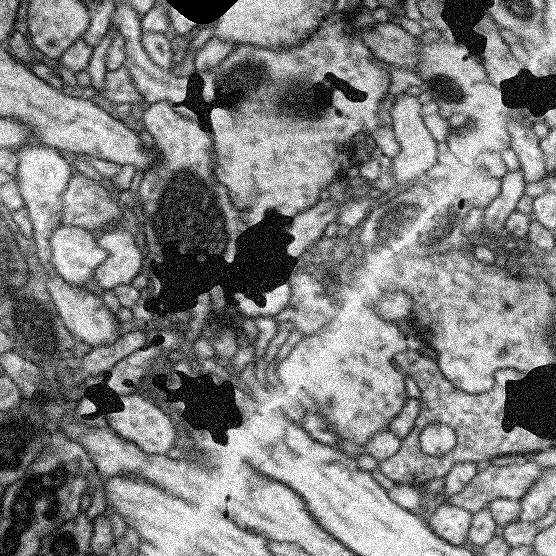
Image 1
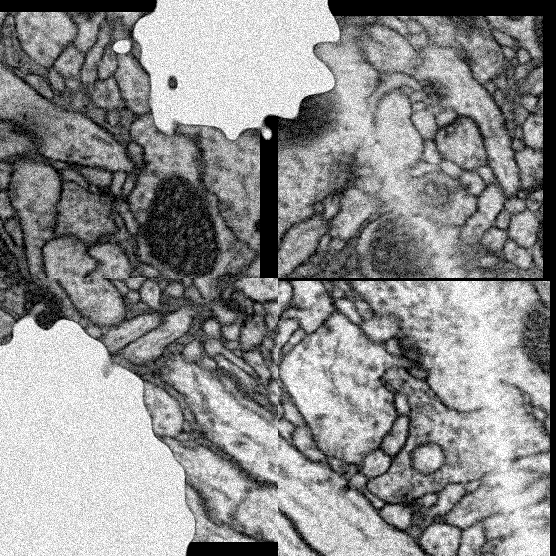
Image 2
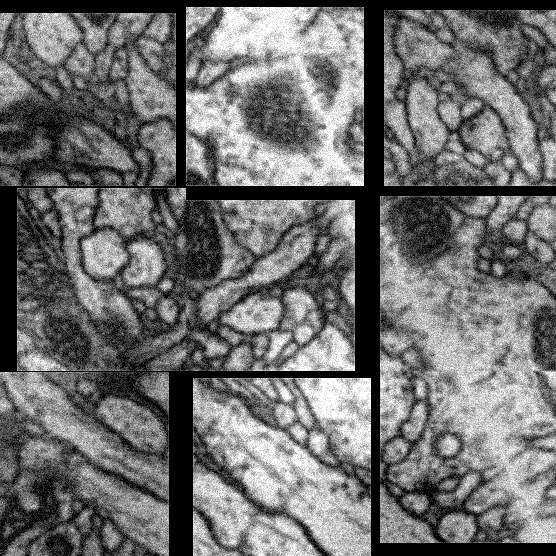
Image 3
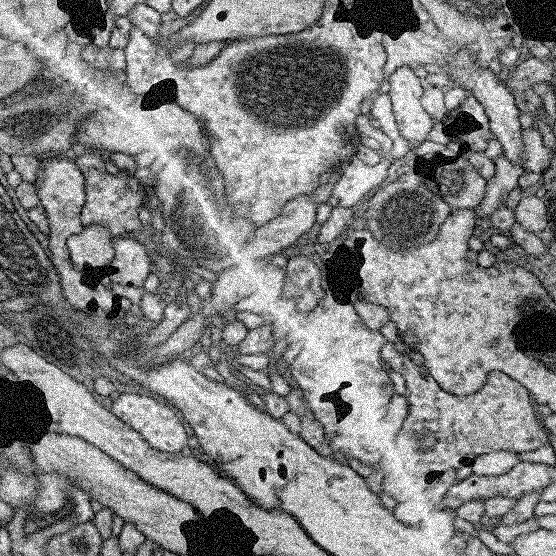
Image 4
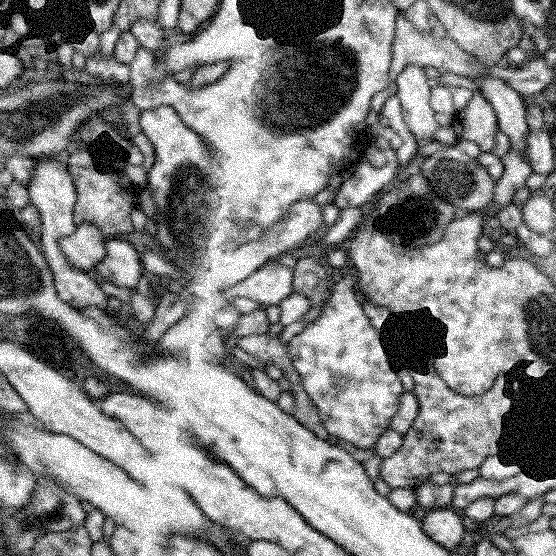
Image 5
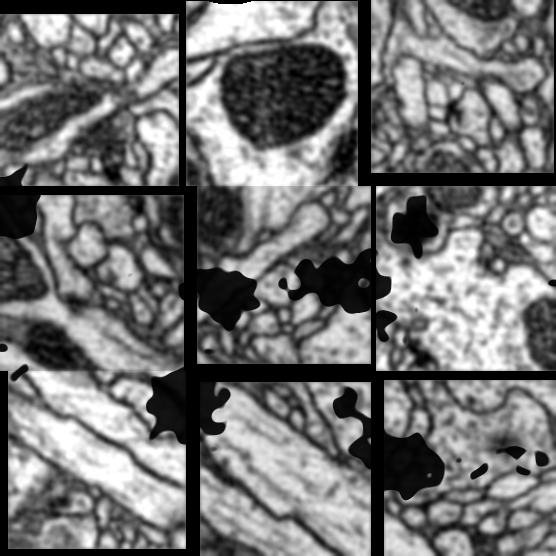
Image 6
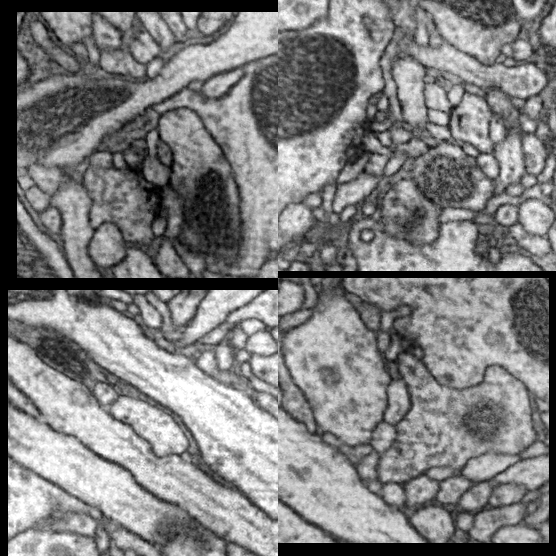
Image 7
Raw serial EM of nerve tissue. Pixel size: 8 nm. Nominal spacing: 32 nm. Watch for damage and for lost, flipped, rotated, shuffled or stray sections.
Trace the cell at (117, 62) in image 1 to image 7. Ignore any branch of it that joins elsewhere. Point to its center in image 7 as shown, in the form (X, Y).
(144, 49)

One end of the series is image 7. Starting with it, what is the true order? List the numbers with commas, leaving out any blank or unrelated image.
7, 6, 5, 4, 3, 2, 1

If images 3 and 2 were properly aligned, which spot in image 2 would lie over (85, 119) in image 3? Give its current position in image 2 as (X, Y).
(75, 116)

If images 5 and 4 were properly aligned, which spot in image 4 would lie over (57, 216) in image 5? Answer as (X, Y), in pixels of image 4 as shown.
(66, 216)

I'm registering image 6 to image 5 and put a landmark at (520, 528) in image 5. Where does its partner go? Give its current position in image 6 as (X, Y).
(531, 545)

